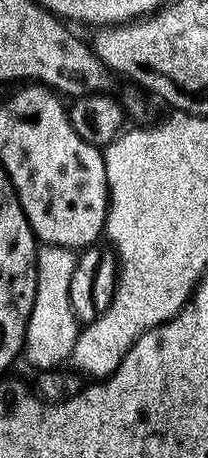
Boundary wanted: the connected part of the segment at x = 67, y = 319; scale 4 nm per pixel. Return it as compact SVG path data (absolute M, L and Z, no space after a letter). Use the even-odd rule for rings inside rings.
M45 244L39 245L38 255L36 256L36 300L32 304L32 312L28 316L26 321L26 342L22 346L22 354L26 362L30 366L35 366L35 371L41 372L44 370L52 370L61 367L63 363L69 359L72 348L76 344L78 339L78 332L80 329L80 323L78 318L72 312L72 300L68 300L68 288L72 288L72 272L76 272L76 264L78 263L78 254L75 251L68 249L66 246L48 246Z

